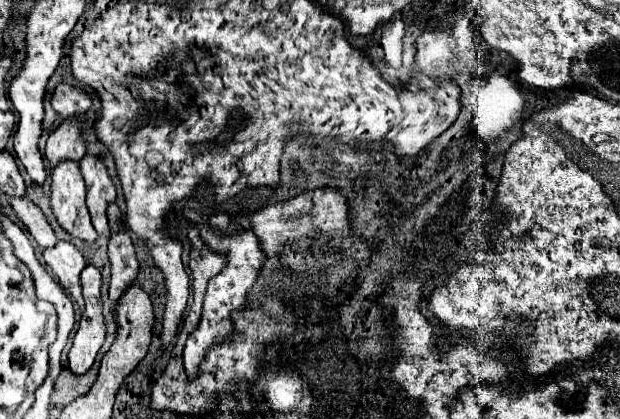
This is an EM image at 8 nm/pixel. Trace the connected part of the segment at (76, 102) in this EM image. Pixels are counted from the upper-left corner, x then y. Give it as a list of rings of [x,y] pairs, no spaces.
[[[59,83],[51,97],[53,109],[63,117],[71,117],[75,113],[83,113],[91,107],[91,93],[87,93],[83,87],[75,87],[69,83]]]

